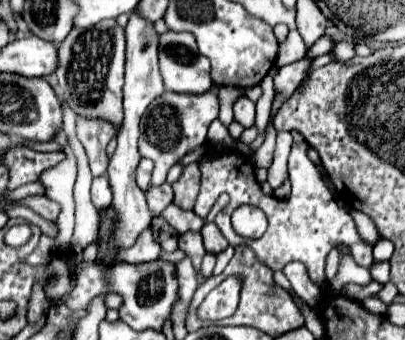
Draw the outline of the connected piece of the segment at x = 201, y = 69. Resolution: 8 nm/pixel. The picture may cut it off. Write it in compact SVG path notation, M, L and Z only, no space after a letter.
M166 31L160 35L160 73L164 87L174 93L206 93L212 87L210 61L198 53L192 33Z

